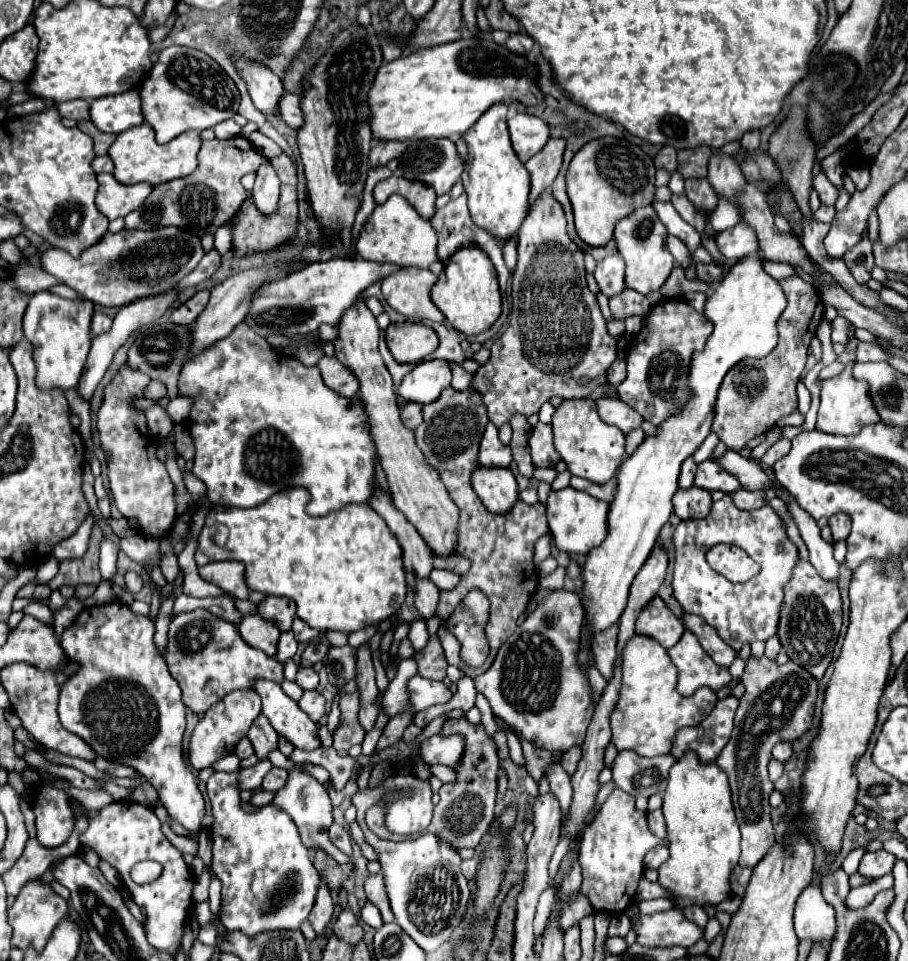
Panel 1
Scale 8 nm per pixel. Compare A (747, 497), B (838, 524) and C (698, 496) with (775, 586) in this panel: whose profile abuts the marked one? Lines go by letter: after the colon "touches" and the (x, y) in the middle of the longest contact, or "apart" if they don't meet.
A: touches (744, 509)
B: apart
C: touches (700, 517)

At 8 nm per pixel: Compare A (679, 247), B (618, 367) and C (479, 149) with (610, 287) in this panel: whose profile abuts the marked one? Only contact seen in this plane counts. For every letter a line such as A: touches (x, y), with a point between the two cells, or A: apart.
A: apart
B: apart
C: apart

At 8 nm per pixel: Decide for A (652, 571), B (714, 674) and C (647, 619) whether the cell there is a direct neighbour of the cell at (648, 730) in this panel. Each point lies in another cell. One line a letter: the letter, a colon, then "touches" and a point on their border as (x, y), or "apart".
A: touches (624, 644)
B: touches (677, 680)
C: touches (653, 638)

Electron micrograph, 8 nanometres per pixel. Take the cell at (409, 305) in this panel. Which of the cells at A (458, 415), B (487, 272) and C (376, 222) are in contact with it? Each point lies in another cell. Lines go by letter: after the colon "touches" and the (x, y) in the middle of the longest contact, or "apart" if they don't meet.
A: apart
B: touches (434, 303)
C: touches (415, 266)

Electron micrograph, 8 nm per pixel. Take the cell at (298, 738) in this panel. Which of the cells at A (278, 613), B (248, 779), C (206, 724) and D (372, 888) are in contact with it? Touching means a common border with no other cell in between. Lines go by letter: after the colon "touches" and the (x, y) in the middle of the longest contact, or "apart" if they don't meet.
A: apart
B: apart
C: touches (260, 699)
D: apart

